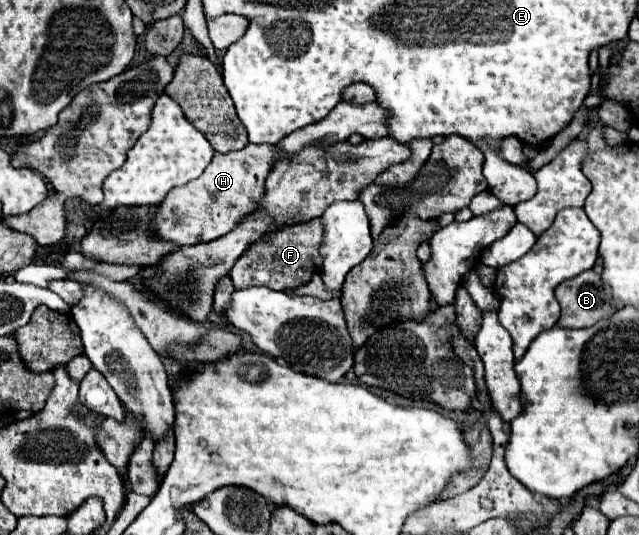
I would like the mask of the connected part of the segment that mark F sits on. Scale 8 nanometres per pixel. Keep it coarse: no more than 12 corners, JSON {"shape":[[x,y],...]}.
{"shape":[[319,218],[269,234],[235,262],[237,290],[291,290],[321,270]]}

